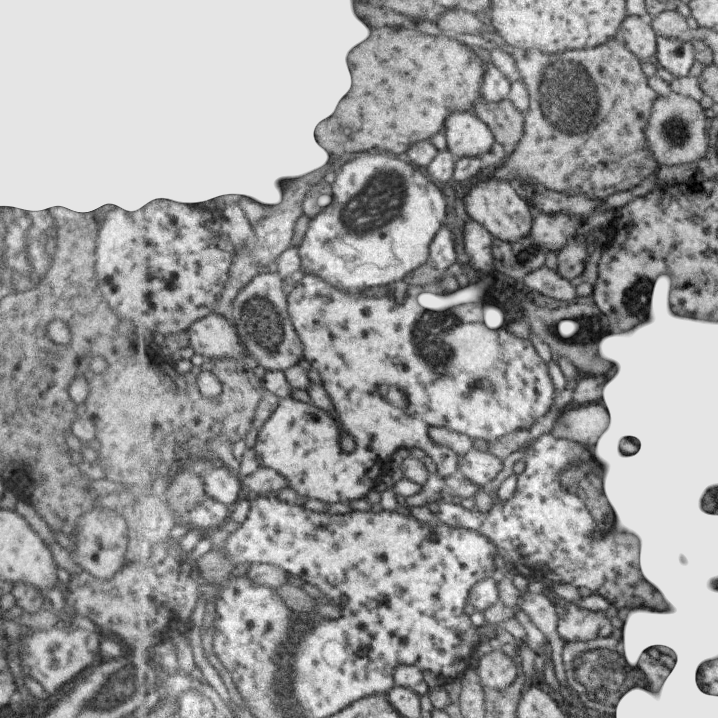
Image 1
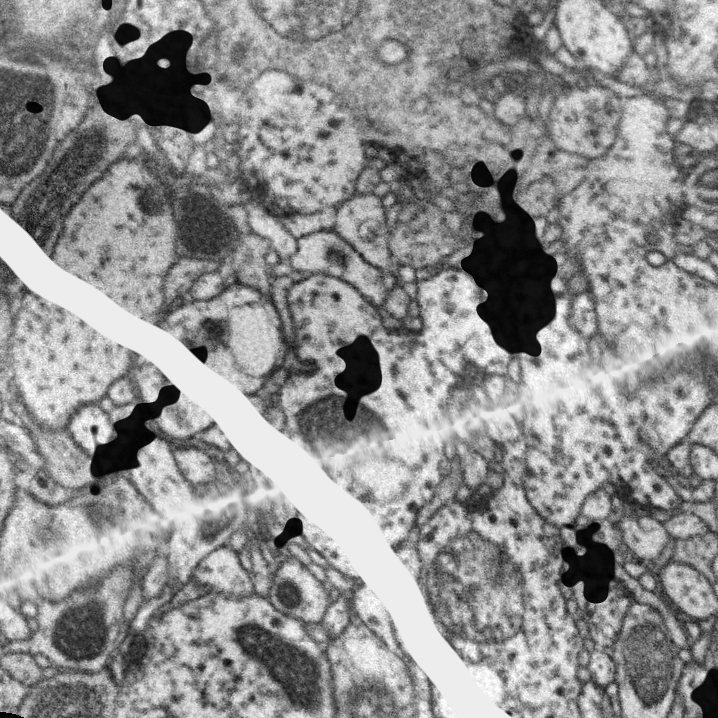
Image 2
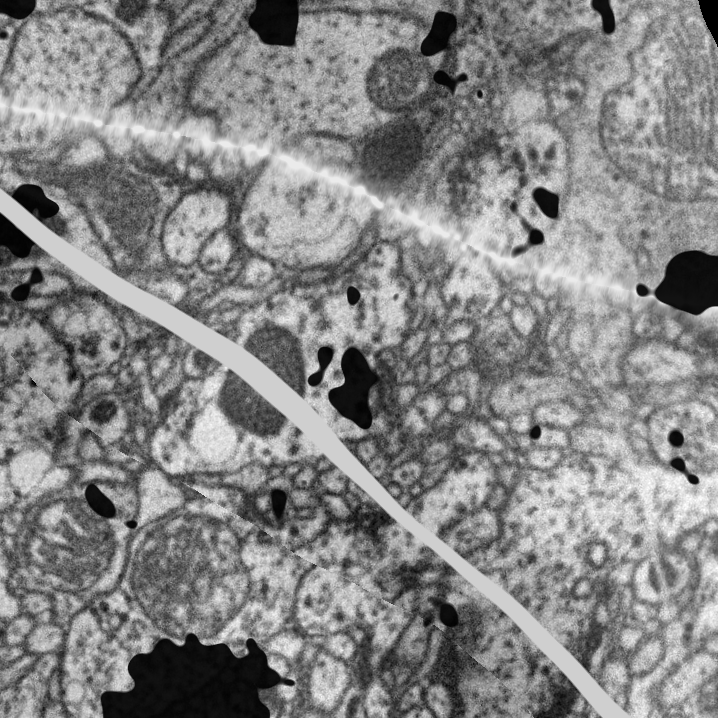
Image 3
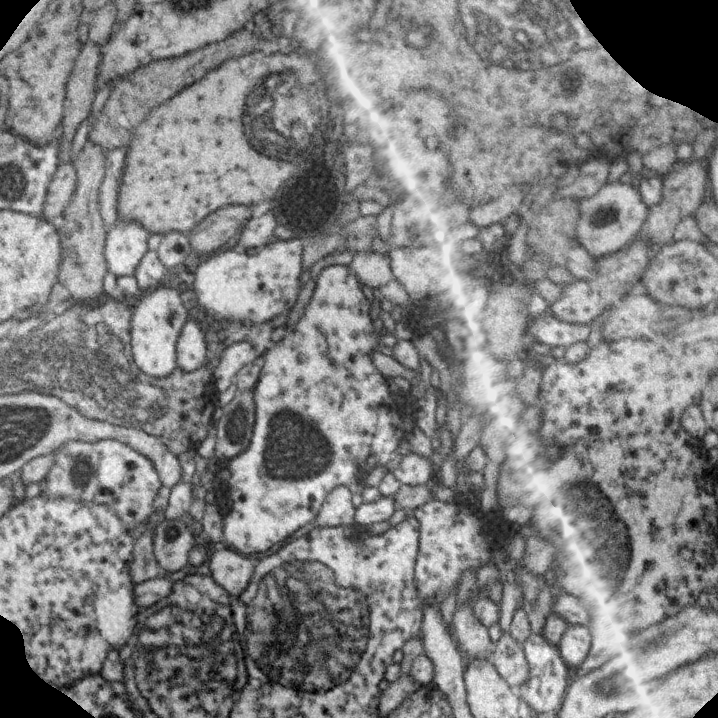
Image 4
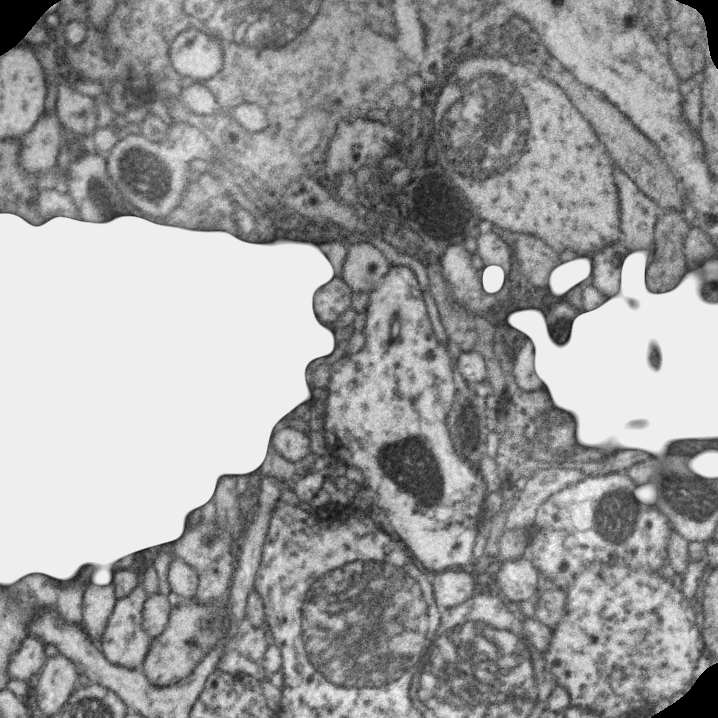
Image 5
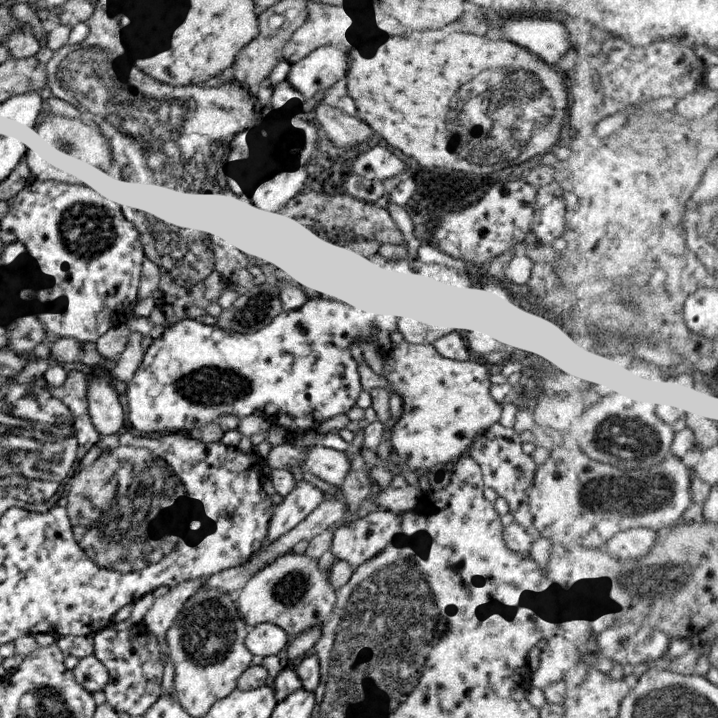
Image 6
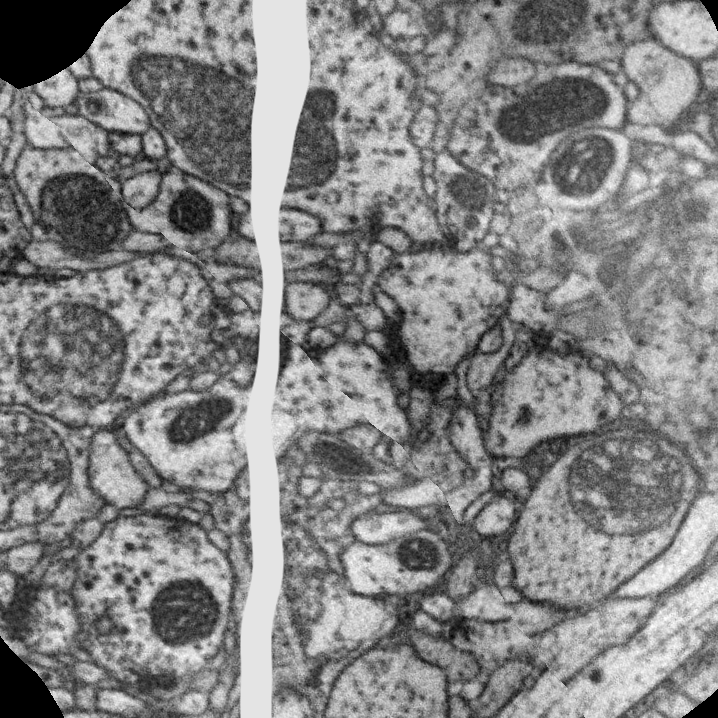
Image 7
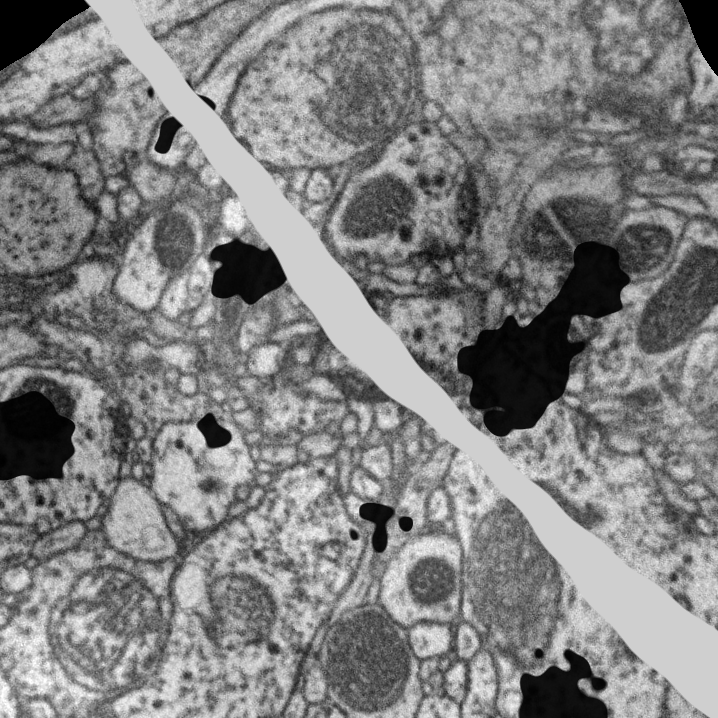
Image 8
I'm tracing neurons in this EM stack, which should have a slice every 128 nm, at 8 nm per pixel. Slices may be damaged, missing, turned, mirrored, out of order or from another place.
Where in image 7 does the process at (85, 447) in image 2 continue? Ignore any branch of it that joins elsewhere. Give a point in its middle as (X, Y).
(522, 618)

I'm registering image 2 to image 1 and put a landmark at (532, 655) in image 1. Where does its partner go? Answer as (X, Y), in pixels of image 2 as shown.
(634, 573)

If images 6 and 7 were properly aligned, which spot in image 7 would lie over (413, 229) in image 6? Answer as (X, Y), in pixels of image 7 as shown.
(492, 436)

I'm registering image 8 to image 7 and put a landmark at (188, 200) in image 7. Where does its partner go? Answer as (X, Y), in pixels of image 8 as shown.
(434, 592)

